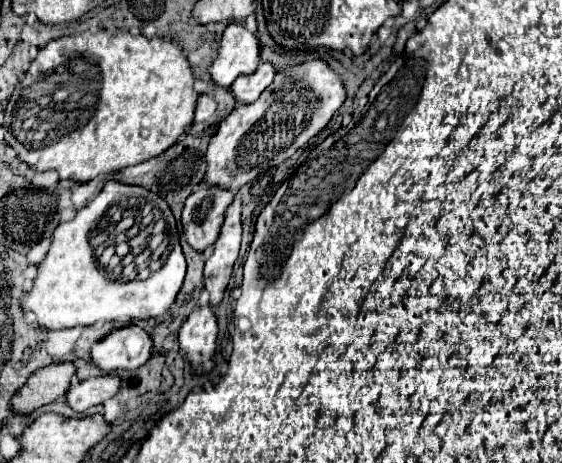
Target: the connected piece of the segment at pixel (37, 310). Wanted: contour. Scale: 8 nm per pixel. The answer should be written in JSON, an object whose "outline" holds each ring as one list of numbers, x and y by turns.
{"outline":[[106,182,102,192,90,204,80,208,74,220,62,222,54,230,50,252,40,264,34,288,20,302,24,310,36,314,40,326,62,330,72,326,90,326,100,320,112,322,120,318,152,318,168,312,174,304,186,274,186,258,180,242,170,242,172,250,162,270,156,270,144,281,112,281,94,258,94,250,90,250,90,230,94,230,98,218,102,218,114,202,116,198,110,192,110,182]]}

